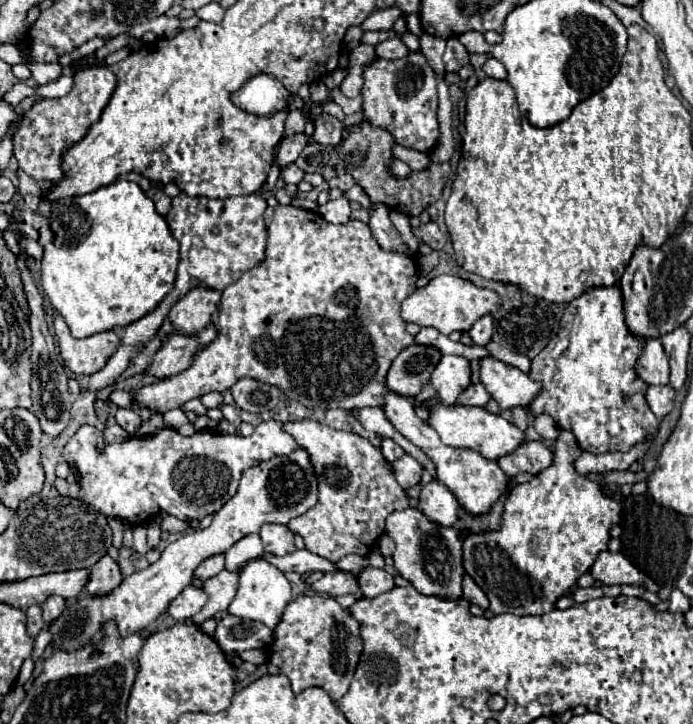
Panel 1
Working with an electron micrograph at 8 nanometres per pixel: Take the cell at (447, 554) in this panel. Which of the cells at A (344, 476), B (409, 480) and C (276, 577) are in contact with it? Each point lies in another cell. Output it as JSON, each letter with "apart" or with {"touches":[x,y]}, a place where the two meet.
{"A":{"touches":[389,515]},"B":"apart","C":"apart"}

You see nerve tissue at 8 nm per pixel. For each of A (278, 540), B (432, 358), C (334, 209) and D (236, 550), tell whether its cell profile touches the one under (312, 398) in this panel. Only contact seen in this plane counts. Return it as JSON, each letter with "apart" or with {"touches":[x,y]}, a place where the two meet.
{"A":"apart","B":{"touches":[391,363]},"C":{"touches":[330,222]},"D":"apart"}

